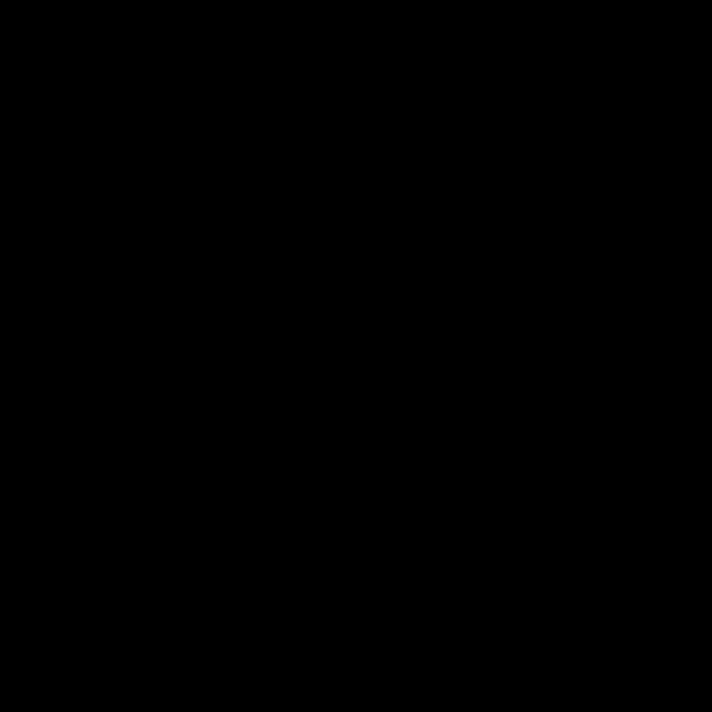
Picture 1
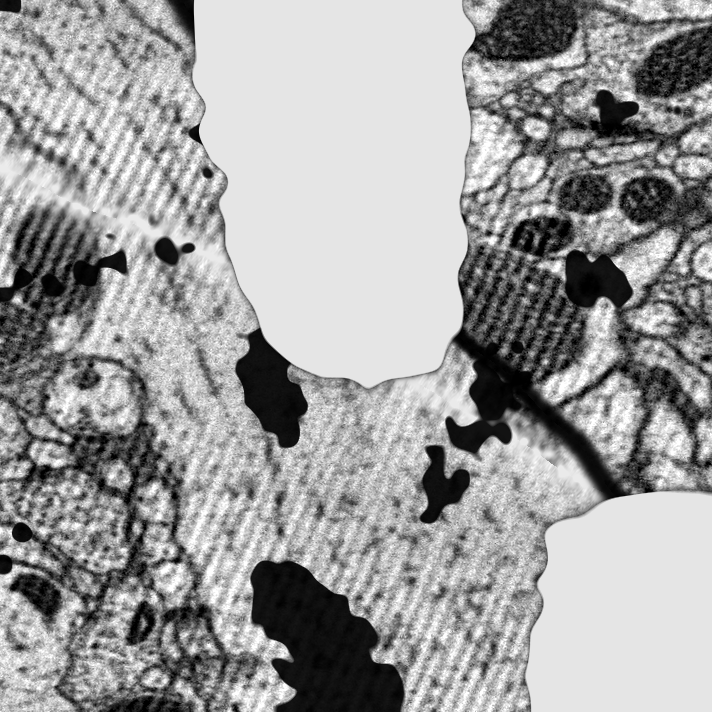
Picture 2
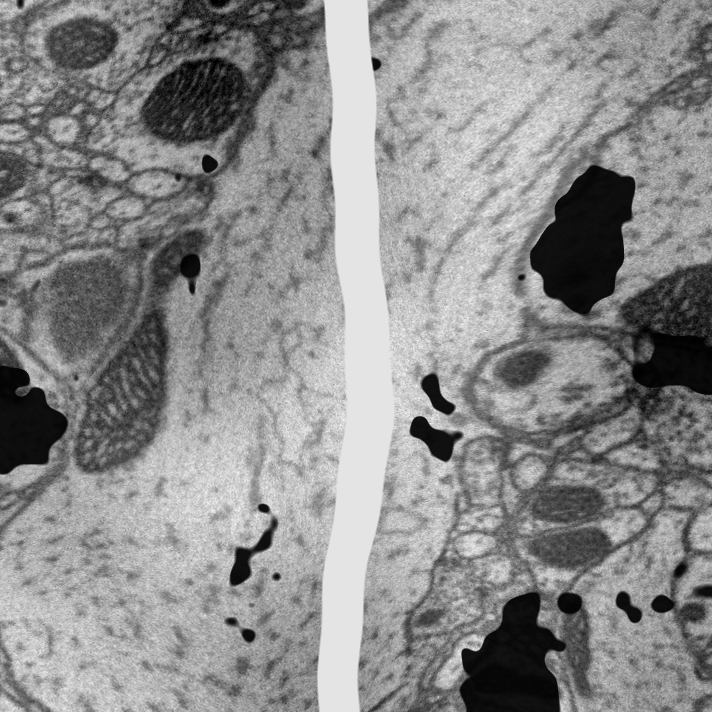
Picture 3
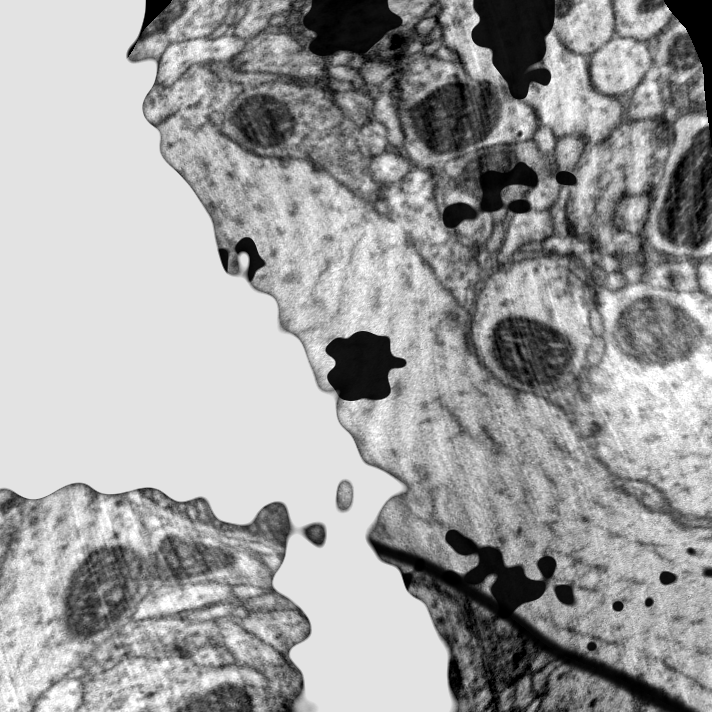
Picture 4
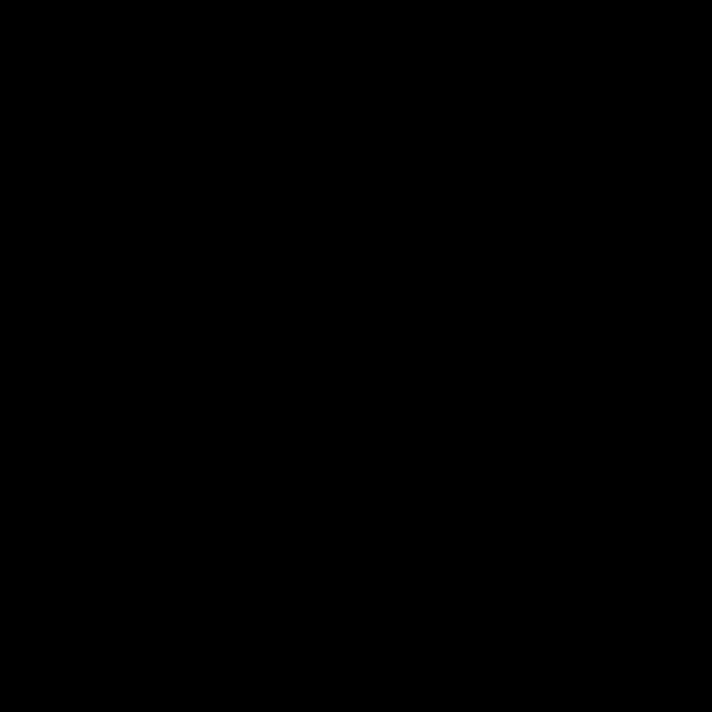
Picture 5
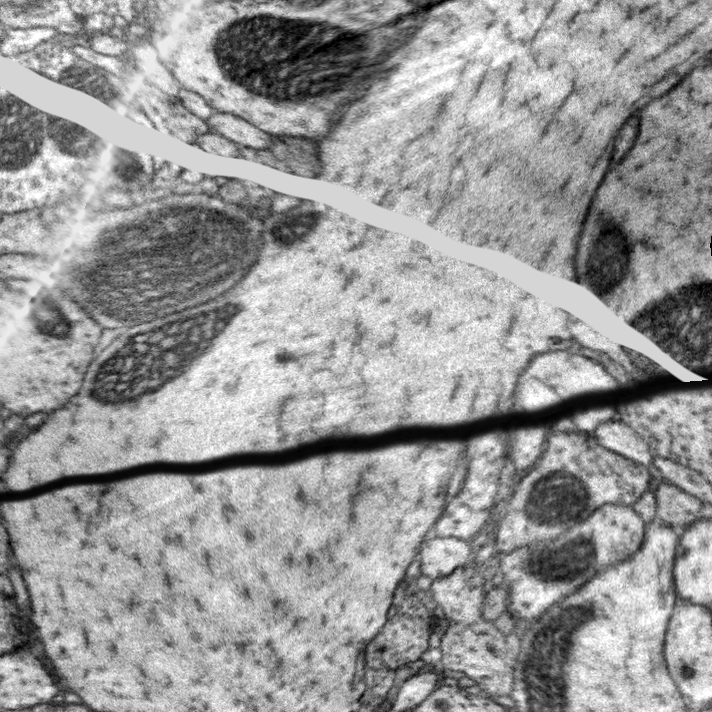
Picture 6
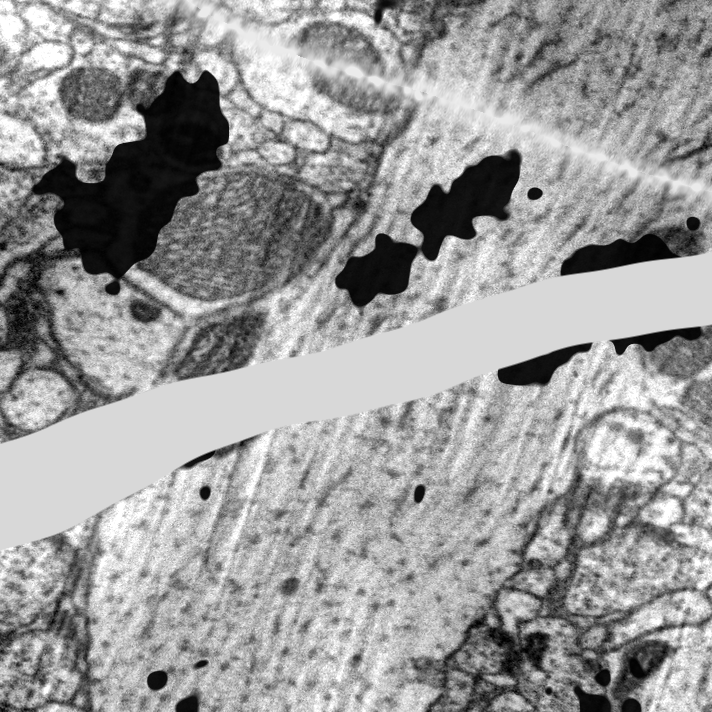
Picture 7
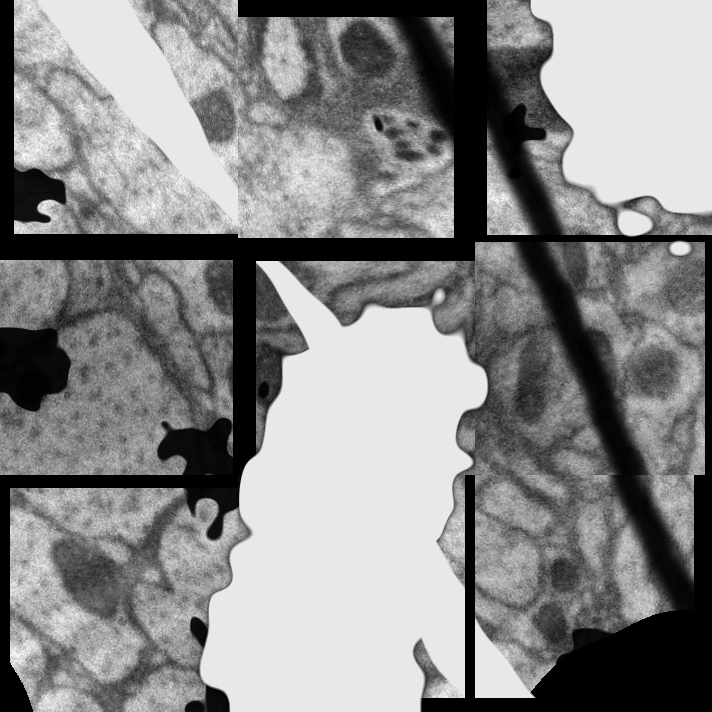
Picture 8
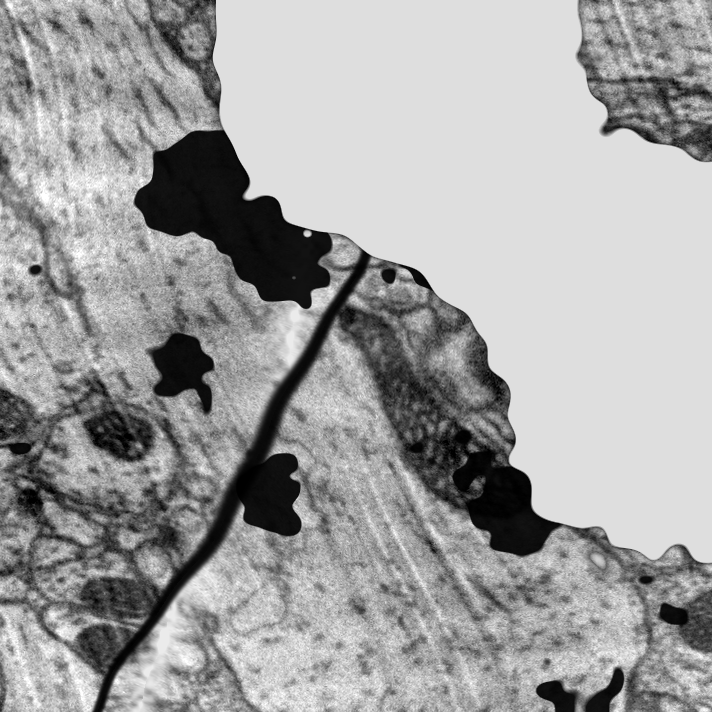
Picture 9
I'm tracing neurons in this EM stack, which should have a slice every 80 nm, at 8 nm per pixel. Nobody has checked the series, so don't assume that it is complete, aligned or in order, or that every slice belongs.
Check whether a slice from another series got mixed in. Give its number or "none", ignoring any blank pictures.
8

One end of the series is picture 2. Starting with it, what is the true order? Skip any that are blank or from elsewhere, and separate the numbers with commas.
2, 7, 6, 3, 9, 4

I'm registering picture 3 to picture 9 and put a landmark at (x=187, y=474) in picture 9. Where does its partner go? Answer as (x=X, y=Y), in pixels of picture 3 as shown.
(x=469, y=409)

